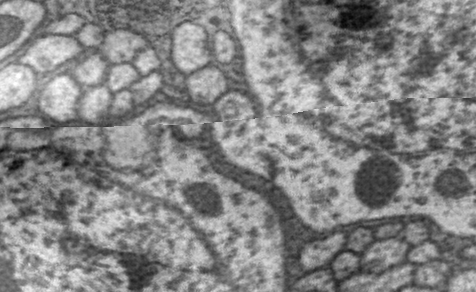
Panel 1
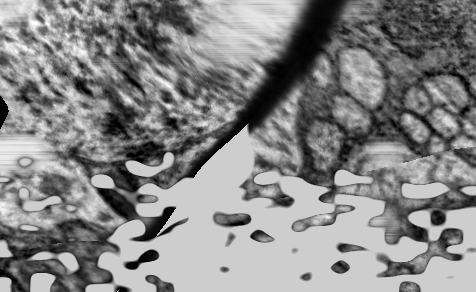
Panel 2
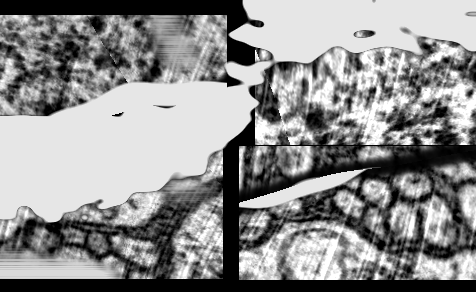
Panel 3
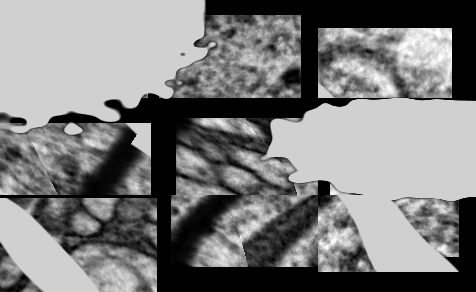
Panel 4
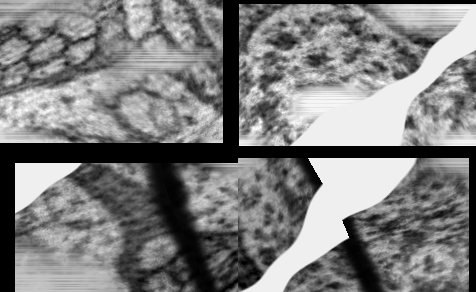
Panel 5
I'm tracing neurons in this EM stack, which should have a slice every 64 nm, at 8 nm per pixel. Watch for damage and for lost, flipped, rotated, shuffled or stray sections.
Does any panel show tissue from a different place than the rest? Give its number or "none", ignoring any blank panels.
none

